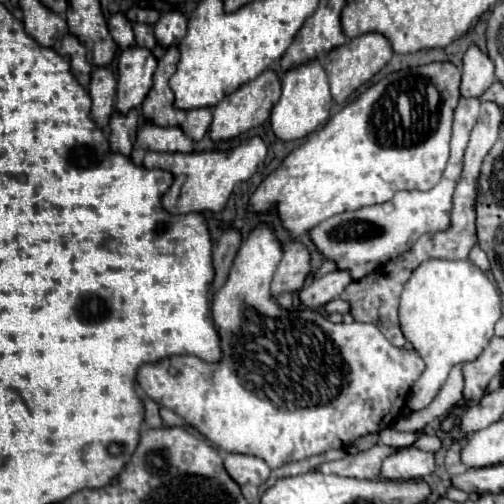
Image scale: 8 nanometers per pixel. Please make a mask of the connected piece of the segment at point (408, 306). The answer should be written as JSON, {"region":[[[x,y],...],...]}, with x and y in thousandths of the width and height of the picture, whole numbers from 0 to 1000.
{"region":[[[845,516],[817,540],[813,556],[802,563],[798,591],[794,591],[794,619],[790,619],[794,651],[802,659],[802,671],[821,687],[821,694],[841,714],[845,734],[813,774],[813,786],[806,798],[813,813],[845,810],[857,798],[857,790],[869,782],[877,762],[885,758],[889,738],[905,722],[937,718],[956,702],[956,694],[968,687],[968,679],[980,667],[980,643],[996,627],[992,607],[996,607],[996,591],[992,591],[988,567],[933,516]]]}

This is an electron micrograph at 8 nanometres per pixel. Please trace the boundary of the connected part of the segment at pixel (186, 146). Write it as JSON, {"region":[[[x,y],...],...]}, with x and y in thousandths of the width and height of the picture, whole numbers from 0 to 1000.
{"region":[[[286,246],[274,258],[270,294],[302,302],[385,302],[385,282],[357,254],[317,254],[306,246]]]}

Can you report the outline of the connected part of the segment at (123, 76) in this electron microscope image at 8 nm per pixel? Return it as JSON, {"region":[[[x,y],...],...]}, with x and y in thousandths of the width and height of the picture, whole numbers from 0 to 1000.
{"region":[[[278,91],[250,95],[234,115],[234,187],[230,222],[254,226],[278,214],[294,179],[302,175],[302,147],[310,139],[310,115],[298,99]]]}

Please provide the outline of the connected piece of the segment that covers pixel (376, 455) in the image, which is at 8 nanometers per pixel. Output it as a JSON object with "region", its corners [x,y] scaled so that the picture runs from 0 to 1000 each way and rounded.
{"region":[[[750,881],[738,885],[726,897],[710,897],[710,901],[690,901],[679,913],[663,913],[663,917],[643,917],[635,921],[627,933],[639,940],[667,940],[667,944],[690,944],[690,948],[750,948],[754,940],[754,921],[766,905],[782,901],[786,889]]]}

